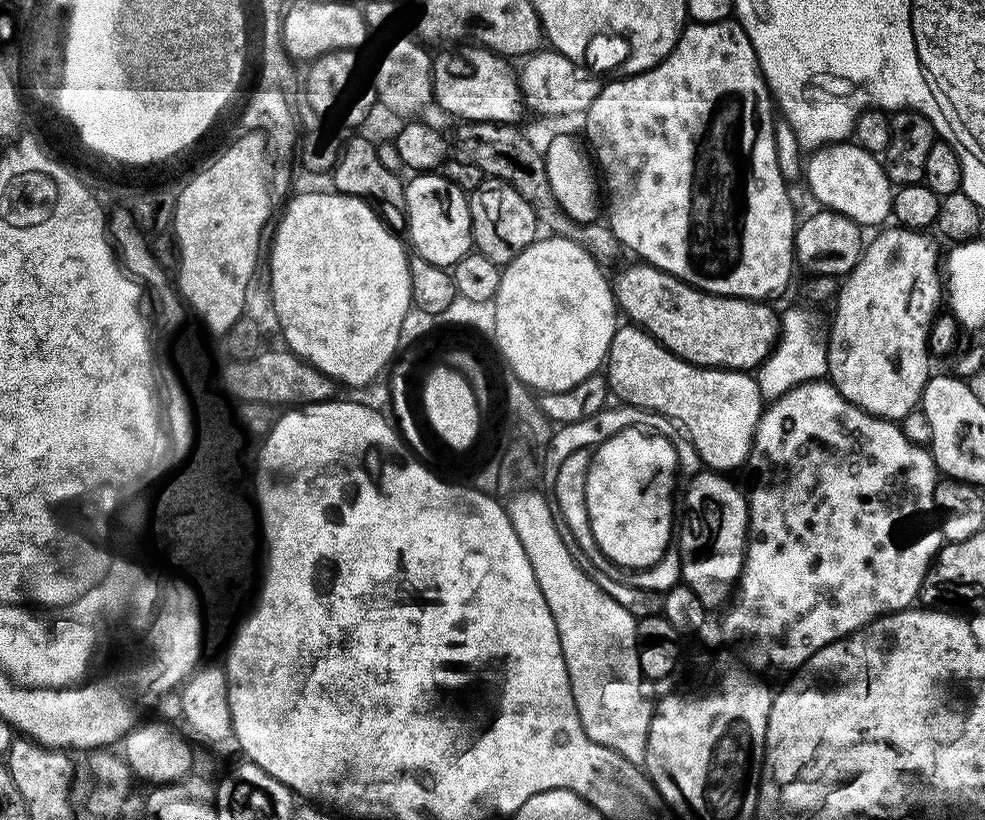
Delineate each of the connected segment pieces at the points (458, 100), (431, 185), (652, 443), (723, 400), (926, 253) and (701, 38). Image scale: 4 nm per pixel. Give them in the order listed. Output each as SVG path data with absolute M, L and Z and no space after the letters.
M475 42L445 48L448 48L445 52L435 53L432 61L434 104L442 111L457 116L455 119L460 122L473 120L519 125L526 113L526 105L517 73L508 65L511 63Z
M439 171L422 172L407 181L406 236L412 239L415 255L439 268L451 269L467 252L473 251L468 196Z
M627 428L603 440L590 456L583 507L601 554L620 568L654 567L671 545L672 491L676 484L674 446L664 436Z
M635 326L627 327L617 327L607 354L606 375L611 395L615 399L617 396L617 401L656 412L679 426L692 441L705 469L721 474L732 474L735 468L743 469L752 455L752 439L762 411L762 397L755 375L744 370L700 368L696 364L687 364L663 348L649 332Z
M899 226L883 227L880 234L876 235L872 242L865 245L861 253L860 260L852 268L851 272L843 279L840 289L834 298L834 318L832 320L832 330L828 333L828 380L835 385L837 390L850 401L851 404L859 406L872 416L882 417L884 420L900 422L906 415L917 407L922 400L924 388L928 384L932 370L930 370L930 333L932 323L937 319L937 310L943 303L944 280L942 270L938 268L938 252L932 246L928 235L912 228L902 228Z
M726 19L726 20L719 20L719 21L718 21L718 23L716 23L716 24L698 24L698 23L695 23L695 22L692 22L692 23L689 23L689 24L688 24L688 25L687 25L687 27L685 27L685 29L684 29L684 32L683 32L683 34L681 34L681 36L680 36L680 41L679 41L679 42L678 42L678 43L676 43L676 45L675 45L675 46L674 46L674 50L673 50L673 51L672 51L672 53L671 53L671 54L670 54L670 55L669 55L669 56L667 56L667 57L666 57L666 58L665 58L665 60L664 60L664 61L663 61L663 62L662 62L662 63L660 63L660 64L655 64L655 65L654 65L654 67L652 67L652 69L650 69L650 71L649 71L649 72L640 72L640 73L639 73L639 74L637 74L637 75L636 75L636 76L625 76L625 77L623 77L623 78L615 78L615 79L616 79L616 80L612 80L612 81L610 81L610 82L609 82L609 84L607 84L607 83L605 83L605 84L604 84L604 85L603 85L603 87L601 87L601 90L600 90L600 93L599 93L599 94L598 94L598 98L594 98L594 102L593 102L593 103L592 103L592 104L591 104L591 105L590 105L590 107L588 107L588 111L587 111L587 113L586 113L586 115L585 115L585 116L584 116L584 117L583 117L583 120L584 120L584 119L585 119L585 120L584 120L584 132L585 132L585 133L584 133L584 132L583 132L583 135L584 135L584 136L585 136L585 137L586 137L586 140L587 140L587 143L588 143L588 144L589 144L589 145L590 145L590 148L591 148L591 144L590 144L590 143L592 143L592 148L593 148L593 150L594 150L594 151L596 151L596 156L597 156L597 158L598 158L598 159L600 159L600 164L601 164L601 166L602 166L602 167L604 167L604 168L608 168L608 173L606 173L606 174L605 174L605 176L604 176L604 180L605 180L605 182L606 182L606 183L608 183L608 217L606 217L606 223L607 223L607 225L608 225L608 227L609 227L609 228L611 228L611 230L612 230L612 233L614 233L614 235L615 235L615 236L617 236L617 238L619 238L619 240L620 240L620 243L621 243L621 245L623 245L623 247L624 247L624 248L625 248L625 249L627 249L627 251L628 251L628 248L629 248L629 250L630 250L630 251L632 251L632 252L637 252L637 254L638 254L638 255L640 255L640 256L637 256L637 257L639 257L639 259L640 259L640 260L641 260L641 261L643 261L643 263L645 263L645 264L653 264L653 265L654 265L654 266L655 266L655 267L656 267L656 268L661 268L661 270L662 270L662 271L663 271L663 272L668 272L668 273L669 273L669 274L671 274L671 275L672 275L672 276L677 276L677 277L678 277L678 279L680 279L680 280L683 280L683 281L684 281L684 283L685 283L685 284L691 284L691 285L692 285L692 287L693 287L693 288L700 288L700 289L702 289L702 291L704 291L704 292L711 292L711 293L712 293L712 295L714 295L714 296L738 296L738 297L740 297L740 299L742 299L742 300L758 300L758 301L763 301L763 300L764 300L764 299L765 299L765 298L768 298L768 295L770 295L770 294L771 294L771 292L780 292L780 291L782 291L782 290L783 290L783 288L784 288L784 287L786 287L786 286L787 286L787 284L788 284L788 283L790 283L790 282L791 282L791 280L792 280L792 264L793 264L793 268L794 268L794 253L795 253L795 250L796 250L796 230L797 230L797 227L798 227L798 215L797 215L797 216L796 216L796 212L795 212L795 210L794 210L794 209L792 209L792 200L791 200L791 198L790 198L790 197L788 197L788 188L789 188L789 185L788 185L788 184L787 184L787 183L786 183L786 181L785 181L785 180L784 180L784 178L783 178L783 176L782 176L782 171L780 171L780 169L779 169L779 162L778 162L778 150L777 150L777 149L776 149L776 140L775 140L775 128L776 128L776 125L775 125L775 123L774 123L774 117L773 117L773 118L772 118L772 108L773 108L773 112L774 112L774 100L773 100L773 97L772 97L772 96L771 96L771 95L770 95L770 93L769 93L769 91L768 91L768 84L767 84L767 83L766 83L766 81L765 81L765 80L764 80L764 75L762 75L762 73L761 73L761 72L760 72L760 63L759 63L759 62L758 62L758 58L757 58L757 57L756 57L756 51L755 51L755 50L754 50L754 46L753 46L753 45L752 45L752 42L751 42L751 40L750 40L750 38L749 38L749 37L748 37L748 33L747 33L747 32L745 32L745 31L744 31L744 27L743 27L743 26L742 26L742 25L740 25L740 24L739 24L739 23L738 23L738 22L733 22L733 21L732 21L732 20L731 20L731 19Z

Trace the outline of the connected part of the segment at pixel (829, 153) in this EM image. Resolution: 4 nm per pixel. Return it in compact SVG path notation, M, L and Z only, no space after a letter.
M856 142L826 144L811 153L806 160L808 188L817 200L817 205L833 212L841 212L855 224L883 225L892 214L892 193L894 185L884 173L884 165L879 159Z

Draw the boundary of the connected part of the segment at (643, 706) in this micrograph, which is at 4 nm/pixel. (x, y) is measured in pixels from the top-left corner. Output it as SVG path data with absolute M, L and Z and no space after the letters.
M528 490L523 494L512 496L507 501L506 511L518 534L518 542L522 542L522 550L526 550L526 558L530 558L530 566L534 570L534 574L538 578L538 586L550 606L550 614L554 614L562 654L568 667L574 702L586 734L594 742L612 748L615 752L620 752L627 760L643 761L654 704L651 699L648 701L648 696L644 693L646 681L638 666L637 617L621 606L609 592L604 591L599 583L595 584L580 569L579 562L572 557L572 552L568 549L568 544L564 541L559 526L556 525L555 514L557 515L557 513L554 511L549 497L547 500L546 497Z

